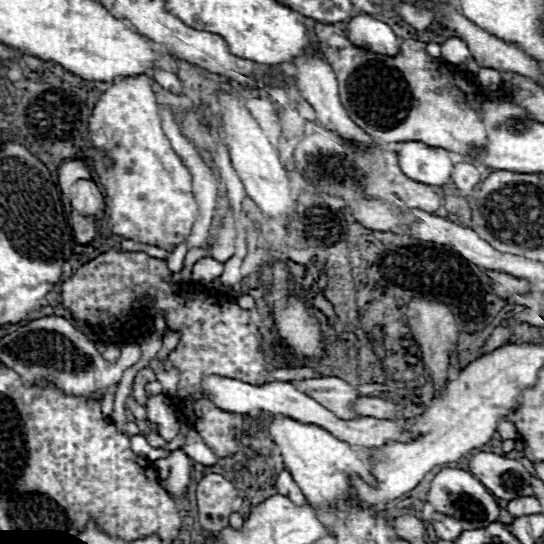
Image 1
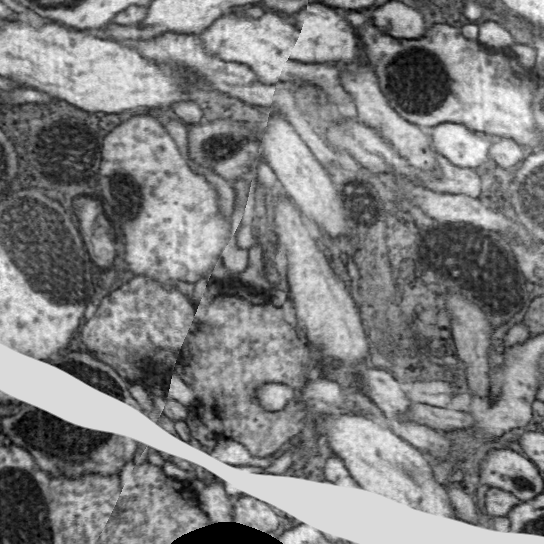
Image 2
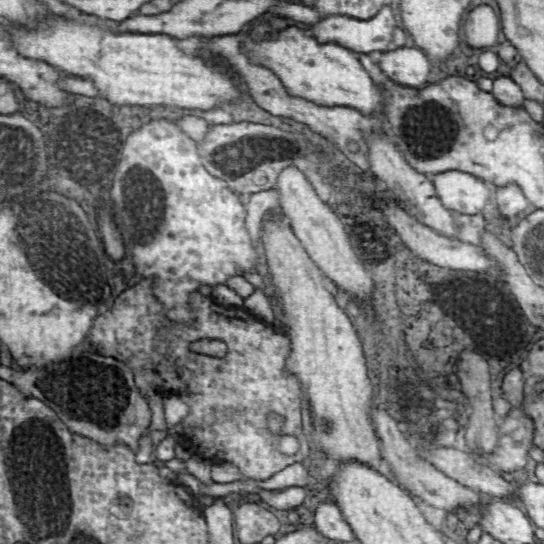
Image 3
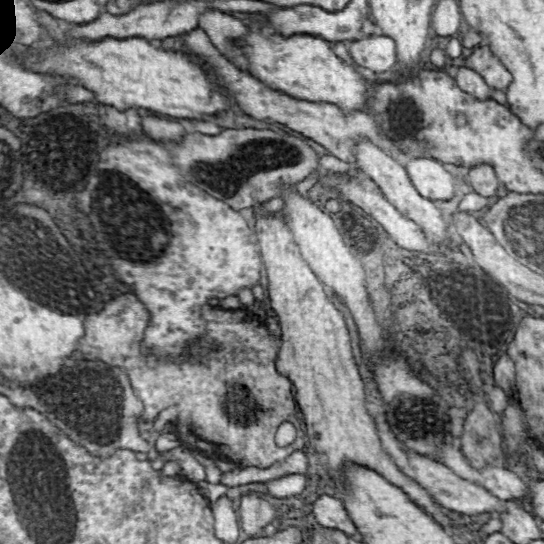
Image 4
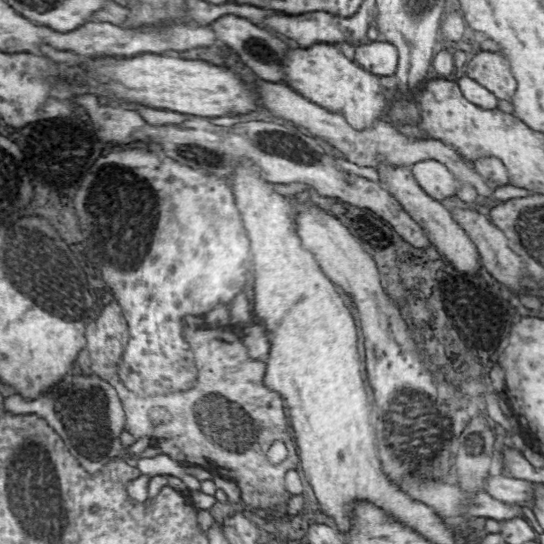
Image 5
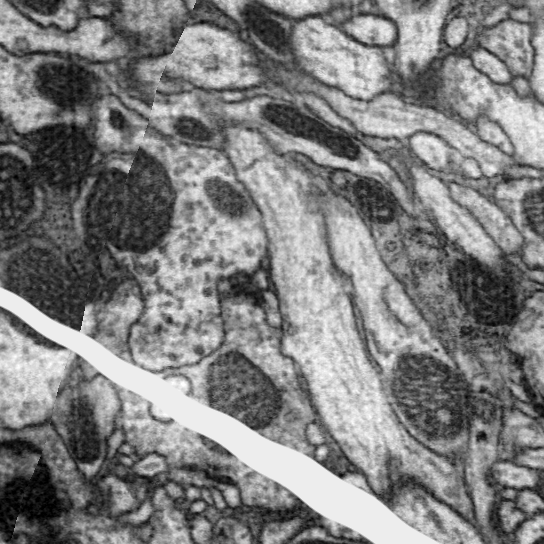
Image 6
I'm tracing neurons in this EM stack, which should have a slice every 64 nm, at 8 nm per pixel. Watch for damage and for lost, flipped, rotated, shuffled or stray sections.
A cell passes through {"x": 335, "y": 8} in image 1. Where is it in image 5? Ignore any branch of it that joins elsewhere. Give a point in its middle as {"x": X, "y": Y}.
{"x": 307, "y": 30}

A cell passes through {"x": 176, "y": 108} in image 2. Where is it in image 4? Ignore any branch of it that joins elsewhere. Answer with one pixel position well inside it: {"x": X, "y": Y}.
{"x": 206, "y": 128}

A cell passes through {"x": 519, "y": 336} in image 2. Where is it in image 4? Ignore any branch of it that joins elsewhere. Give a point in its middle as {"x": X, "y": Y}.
{"x": 505, "y": 371}

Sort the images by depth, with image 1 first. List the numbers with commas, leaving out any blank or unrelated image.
1, 2, 3, 4, 5, 6

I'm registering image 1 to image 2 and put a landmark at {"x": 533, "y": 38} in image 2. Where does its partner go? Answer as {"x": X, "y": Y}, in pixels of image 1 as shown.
{"x": 496, "y": 59}

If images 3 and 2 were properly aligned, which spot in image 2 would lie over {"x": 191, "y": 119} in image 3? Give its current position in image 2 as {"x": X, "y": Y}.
{"x": 168, "y": 118}

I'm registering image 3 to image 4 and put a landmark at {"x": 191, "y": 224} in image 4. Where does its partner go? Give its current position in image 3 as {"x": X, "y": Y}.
{"x": 190, "y": 207}

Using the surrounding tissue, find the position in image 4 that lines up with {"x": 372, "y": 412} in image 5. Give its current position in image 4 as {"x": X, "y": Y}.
{"x": 372, "y": 404}

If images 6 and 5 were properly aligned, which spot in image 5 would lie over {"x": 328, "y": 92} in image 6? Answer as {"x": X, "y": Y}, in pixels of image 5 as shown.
{"x": 332, "y": 122}

